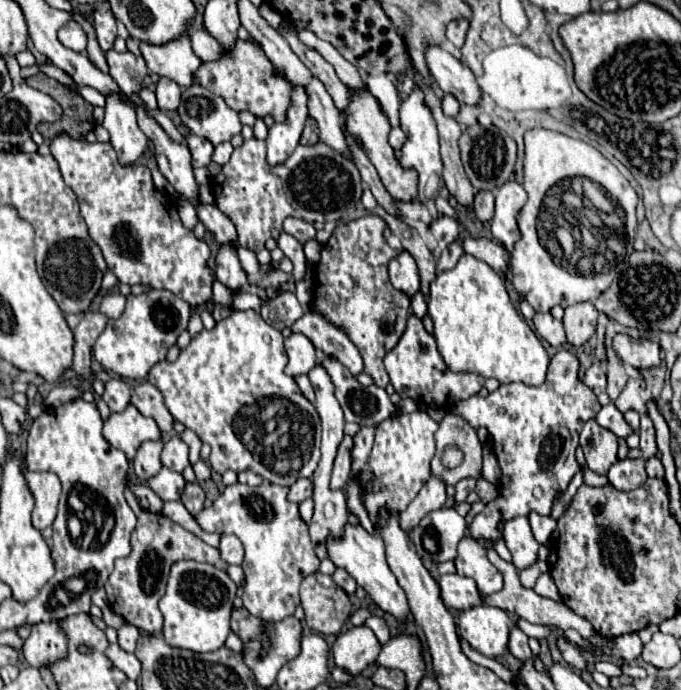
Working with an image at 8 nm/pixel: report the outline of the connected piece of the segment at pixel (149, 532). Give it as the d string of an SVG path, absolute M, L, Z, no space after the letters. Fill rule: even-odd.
M126 488L126 500L130 508L134 510L138 524L136 530L132 532L132 552L130 556L116 560L114 572L110 574L106 582L106 594L108 594L108 604L110 608L120 614L128 624L148 632L148 634L160 634L162 632L162 612L158 608L158 600L164 596L166 590L166 578L178 560L196 560L196 562L208 562L220 570L226 570L228 564L220 558L220 552L212 546L208 546L204 540L194 536L192 532L184 530L170 518L162 514L148 512L138 506L136 494Z

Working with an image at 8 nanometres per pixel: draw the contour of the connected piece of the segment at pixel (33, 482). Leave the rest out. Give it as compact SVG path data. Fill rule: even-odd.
M30 470L24 472L24 478L36 500L34 512L32 512L32 524L38 530L44 530L52 526L56 518L56 506L62 492L60 480L52 472L30 472Z

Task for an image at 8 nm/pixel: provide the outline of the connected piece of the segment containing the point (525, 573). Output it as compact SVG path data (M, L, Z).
M538 560L534 566L522 570L522 572L520 572L520 582L522 582L522 586L524 586L524 588L534 588L536 578L538 578L542 572L546 572L546 570L548 570L548 566L546 566L546 562L542 562L542 560Z

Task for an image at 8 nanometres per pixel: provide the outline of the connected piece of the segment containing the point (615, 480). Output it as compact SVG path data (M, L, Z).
M644 458L618 460L608 472L610 484L618 490L636 490L638 486L642 486L646 482L646 478L648 476L644 470Z

